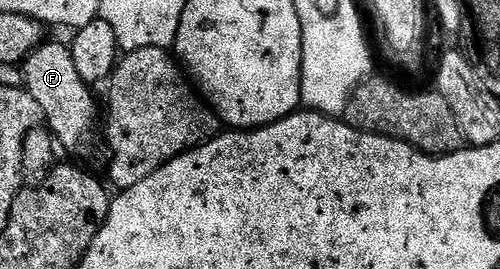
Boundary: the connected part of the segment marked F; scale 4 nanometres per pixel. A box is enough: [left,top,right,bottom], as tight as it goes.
[22,41,96,155]

